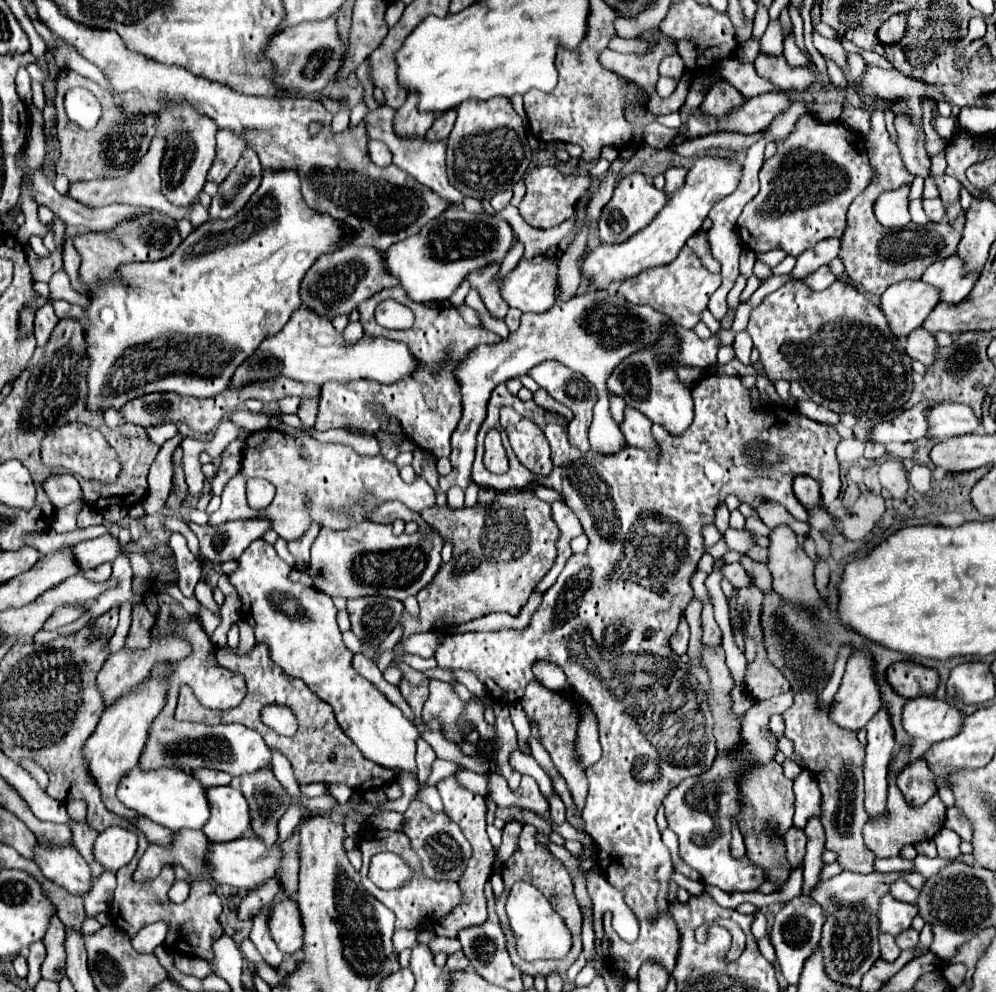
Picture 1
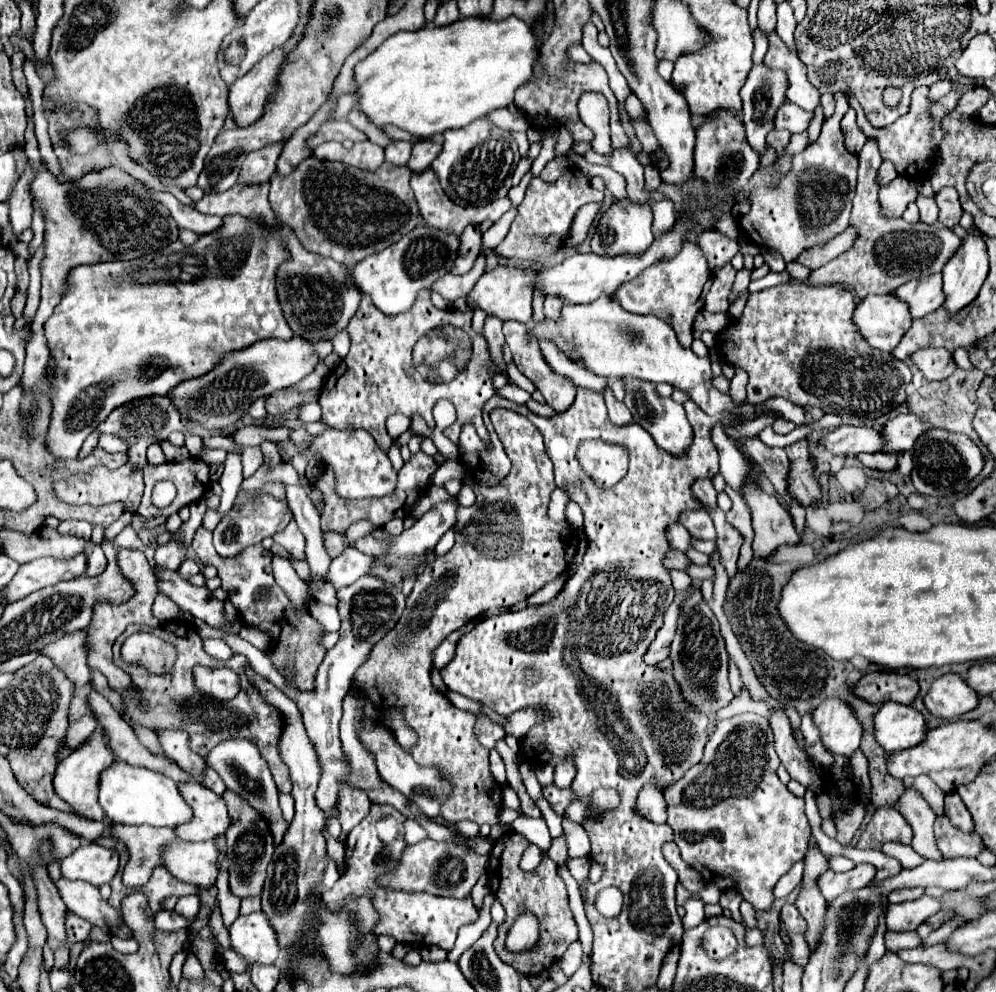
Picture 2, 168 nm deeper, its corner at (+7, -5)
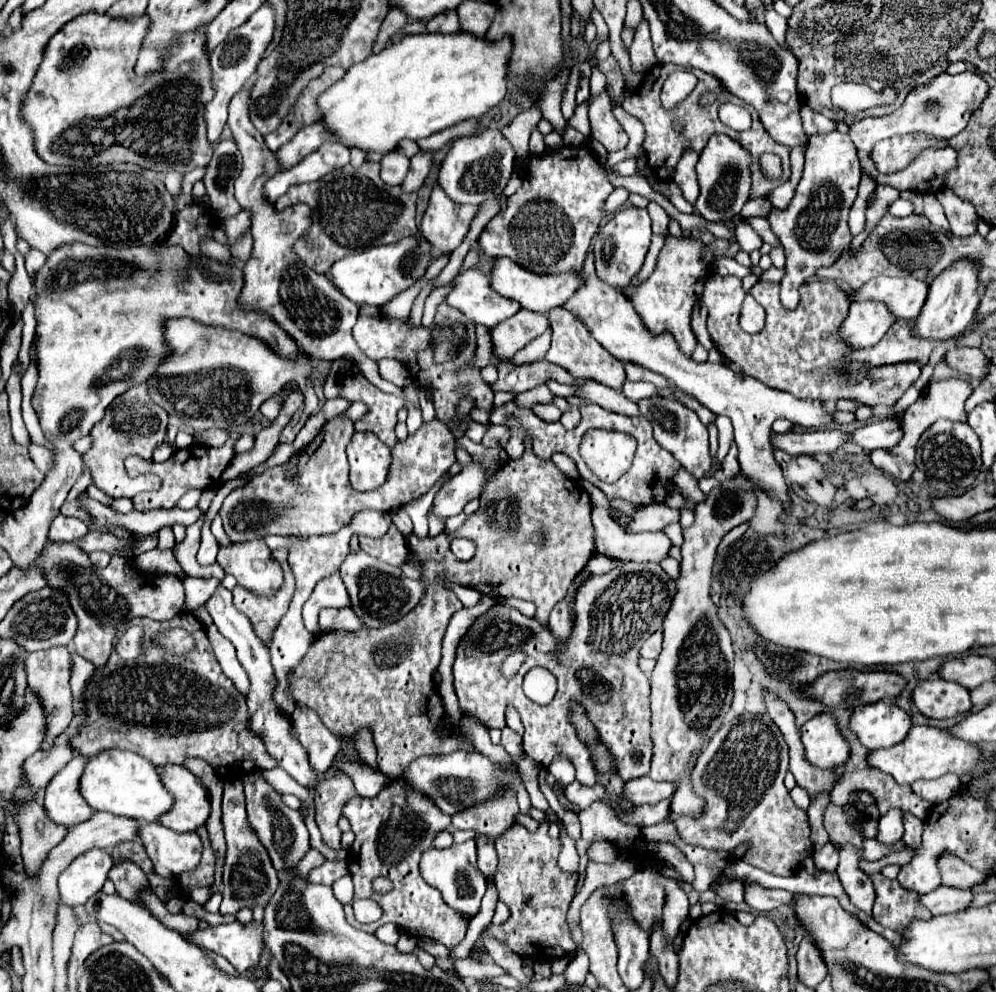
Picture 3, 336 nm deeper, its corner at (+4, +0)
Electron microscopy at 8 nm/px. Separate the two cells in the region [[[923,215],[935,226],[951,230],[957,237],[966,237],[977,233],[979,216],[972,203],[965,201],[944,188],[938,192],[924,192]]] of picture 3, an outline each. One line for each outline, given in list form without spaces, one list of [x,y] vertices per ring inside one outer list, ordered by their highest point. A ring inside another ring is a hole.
[[[948,188],[936,192],[936,198],[942,204],[949,222],[949,230],[954,235],[957,237],[966,237],[977,233],[976,225],[979,221],[979,216],[976,214],[972,203],[965,201]]]
[[[924,192],[921,195],[923,199],[923,215],[935,226],[949,230],[948,219],[942,204],[936,198],[936,192]]]

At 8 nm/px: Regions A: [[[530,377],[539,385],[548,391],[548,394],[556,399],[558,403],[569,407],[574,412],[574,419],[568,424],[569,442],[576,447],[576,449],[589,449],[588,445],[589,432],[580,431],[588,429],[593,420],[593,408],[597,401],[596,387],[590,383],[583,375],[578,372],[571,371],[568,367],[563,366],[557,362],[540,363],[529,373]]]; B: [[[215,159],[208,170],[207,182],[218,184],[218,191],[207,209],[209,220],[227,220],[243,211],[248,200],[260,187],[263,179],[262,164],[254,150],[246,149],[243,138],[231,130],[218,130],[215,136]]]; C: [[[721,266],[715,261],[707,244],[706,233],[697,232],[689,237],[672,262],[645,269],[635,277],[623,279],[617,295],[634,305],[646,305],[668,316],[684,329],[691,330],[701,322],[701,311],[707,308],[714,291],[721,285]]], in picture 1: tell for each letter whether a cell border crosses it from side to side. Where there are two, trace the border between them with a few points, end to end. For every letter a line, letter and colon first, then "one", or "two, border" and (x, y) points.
A: one
B: two, border (246, 149), (241, 153), (234, 166), (219, 184)
C: two, border (686, 246), (697, 256), (701, 264), (709, 272), (718, 274)

